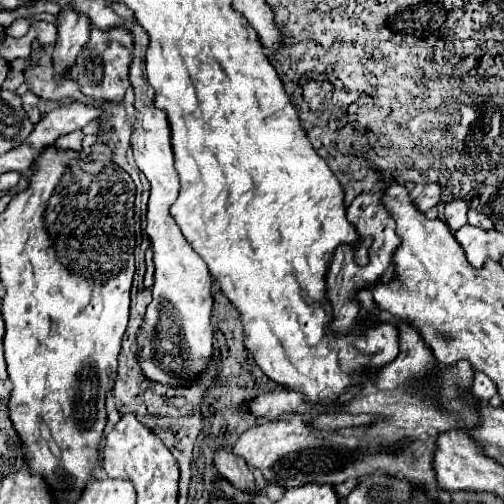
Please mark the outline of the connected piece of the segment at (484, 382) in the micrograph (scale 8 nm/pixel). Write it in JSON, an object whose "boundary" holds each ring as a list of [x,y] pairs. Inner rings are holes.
{"boundary":[[[474,372],[474,384],[472,384],[472,392],[480,402],[488,402],[494,394],[496,394],[496,386],[494,382],[480,372]]]}

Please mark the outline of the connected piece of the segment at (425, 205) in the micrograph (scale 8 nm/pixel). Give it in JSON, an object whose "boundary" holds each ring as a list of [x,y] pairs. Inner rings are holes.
{"boundary":[[[424,184],[424,190],[414,198],[414,204],[420,212],[426,212],[428,208],[436,206],[440,202],[440,186],[438,184]]]}

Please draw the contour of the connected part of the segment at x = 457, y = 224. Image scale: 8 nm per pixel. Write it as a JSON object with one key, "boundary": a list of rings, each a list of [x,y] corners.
{"boundary":[[[454,200],[450,204],[446,204],[446,210],[444,210],[444,216],[446,216],[446,224],[452,232],[460,230],[462,226],[468,224],[466,220],[466,214],[468,214],[468,206],[464,200]]]}

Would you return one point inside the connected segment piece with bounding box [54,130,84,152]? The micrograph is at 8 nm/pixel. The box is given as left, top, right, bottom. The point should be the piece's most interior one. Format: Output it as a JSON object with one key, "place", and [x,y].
{"place":[73,141]}

